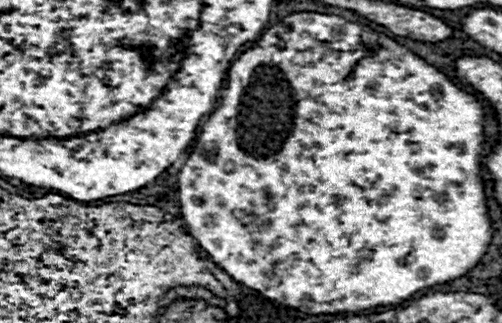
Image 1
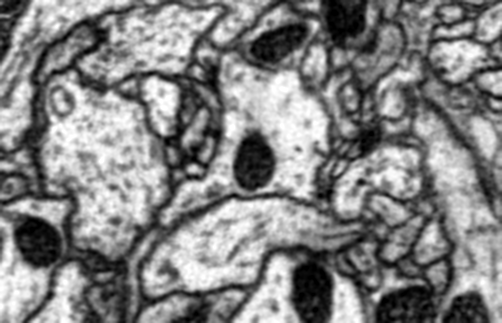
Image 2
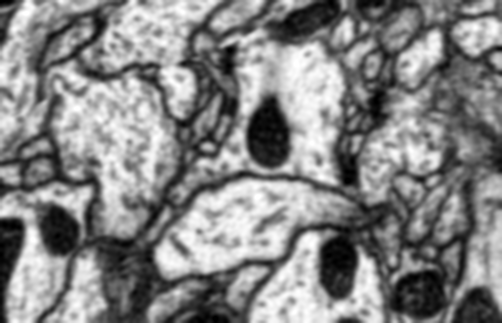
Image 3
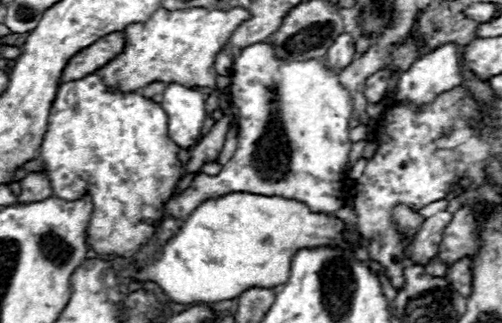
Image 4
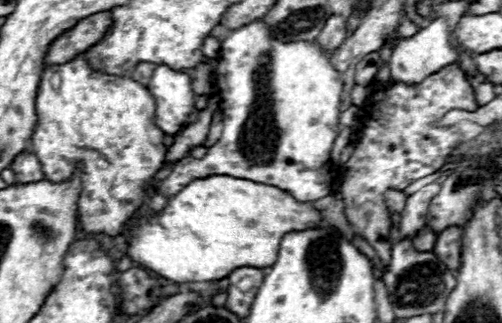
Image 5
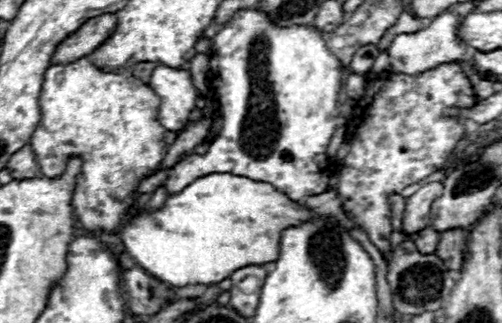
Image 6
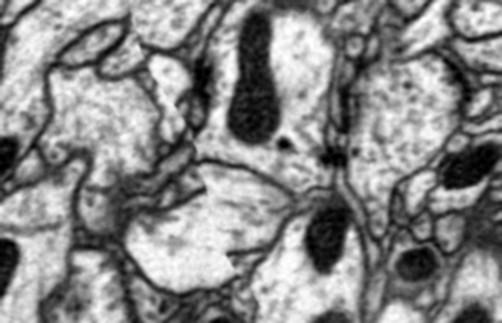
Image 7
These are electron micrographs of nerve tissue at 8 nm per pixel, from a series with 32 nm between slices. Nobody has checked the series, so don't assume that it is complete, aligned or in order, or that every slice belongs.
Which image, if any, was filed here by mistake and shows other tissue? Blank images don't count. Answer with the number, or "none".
1

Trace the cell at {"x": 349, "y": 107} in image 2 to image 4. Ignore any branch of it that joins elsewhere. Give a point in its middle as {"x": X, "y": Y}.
{"x": 375, "y": 87}

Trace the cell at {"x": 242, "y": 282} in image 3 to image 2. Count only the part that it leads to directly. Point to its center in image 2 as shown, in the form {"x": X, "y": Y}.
{"x": 215, "y": 322}

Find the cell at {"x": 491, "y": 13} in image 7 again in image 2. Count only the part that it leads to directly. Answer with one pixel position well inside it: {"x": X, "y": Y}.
{"x": 456, "y": 61}

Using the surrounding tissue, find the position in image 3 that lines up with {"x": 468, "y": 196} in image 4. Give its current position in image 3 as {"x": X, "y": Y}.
{"x": 468, "y": 165}

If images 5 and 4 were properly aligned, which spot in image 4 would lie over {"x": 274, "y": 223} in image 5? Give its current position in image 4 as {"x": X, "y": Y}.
{"x": 288, "y": 238}

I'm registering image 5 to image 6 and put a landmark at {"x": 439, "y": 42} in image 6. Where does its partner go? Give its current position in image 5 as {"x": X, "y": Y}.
{"x": 436, "y": 43}

